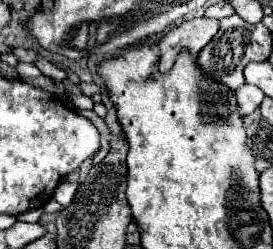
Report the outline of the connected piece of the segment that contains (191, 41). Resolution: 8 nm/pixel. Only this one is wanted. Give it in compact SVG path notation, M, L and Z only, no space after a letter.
M193 18L175 26L159 40L157 68L161 72L169 72L183 50L187 50L191 56L197 56L201 48L207 46L207 42L215 36L217 28L219 28L219 22L207 20L207 18Z

